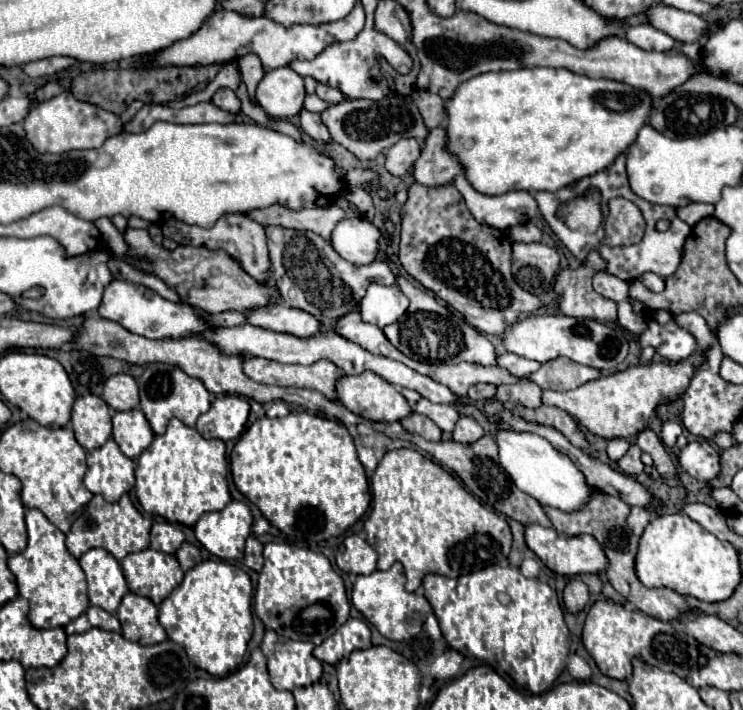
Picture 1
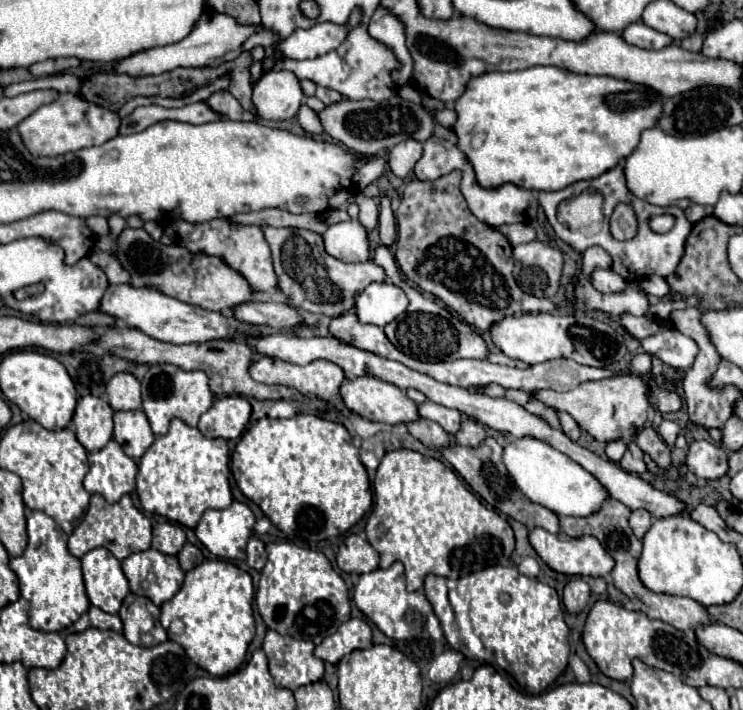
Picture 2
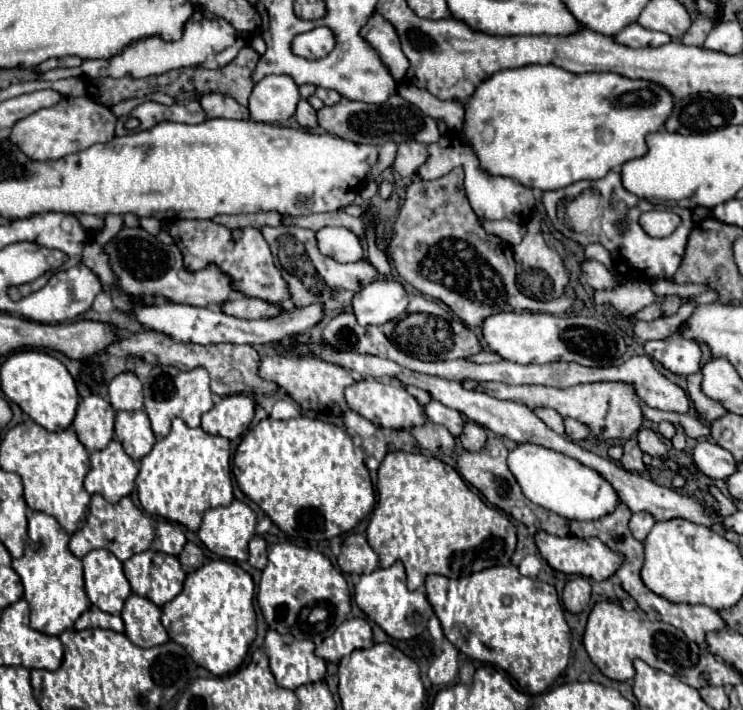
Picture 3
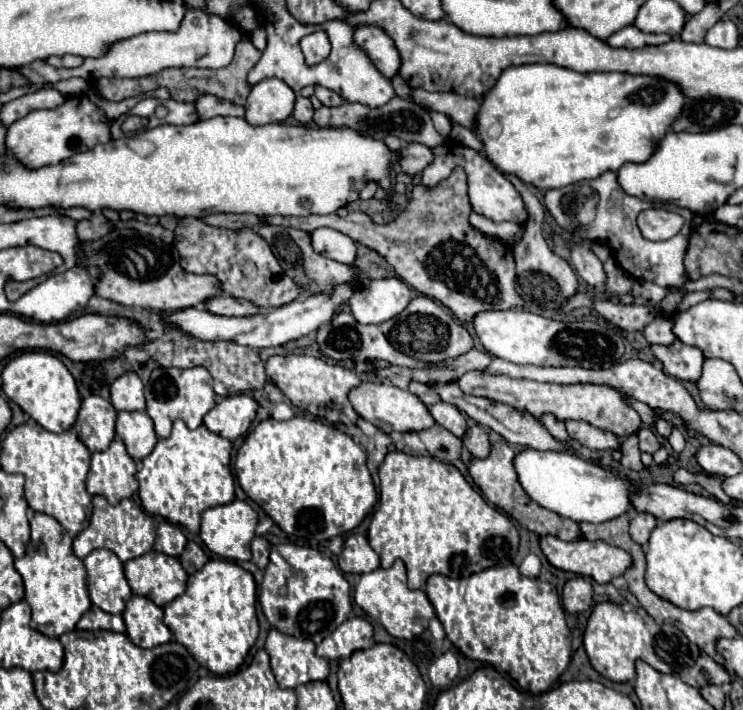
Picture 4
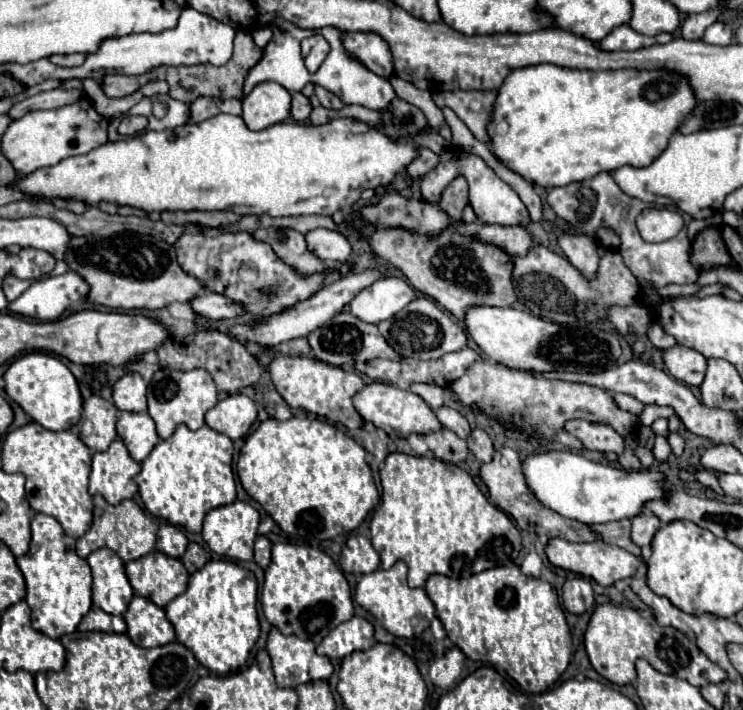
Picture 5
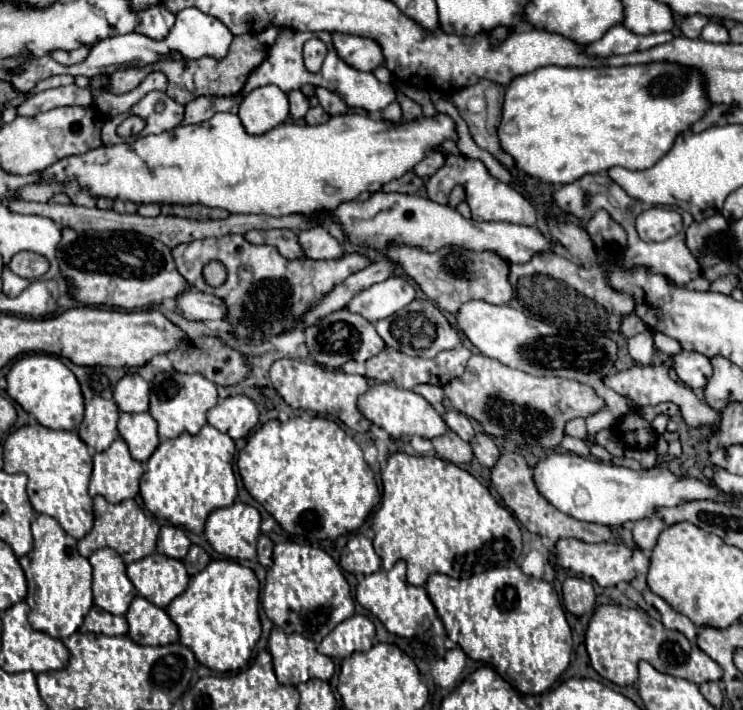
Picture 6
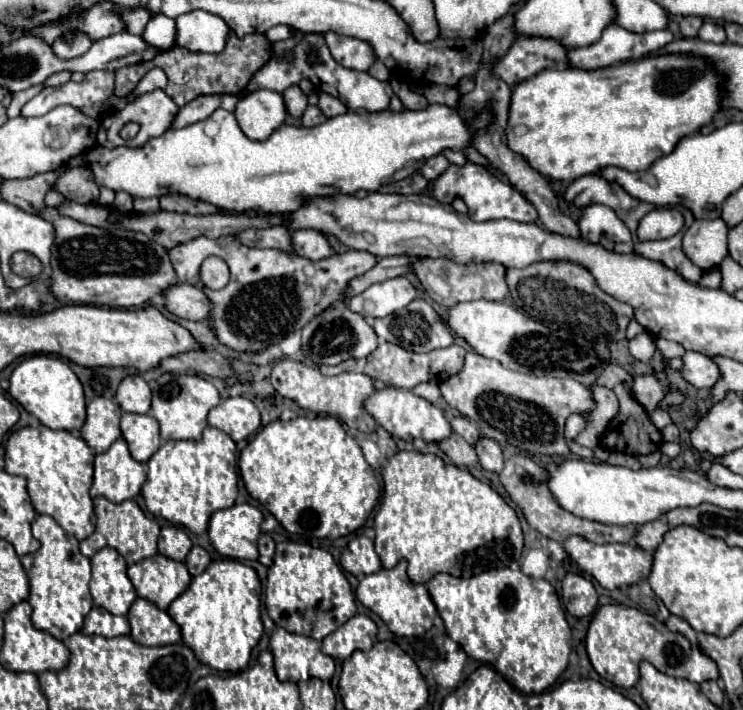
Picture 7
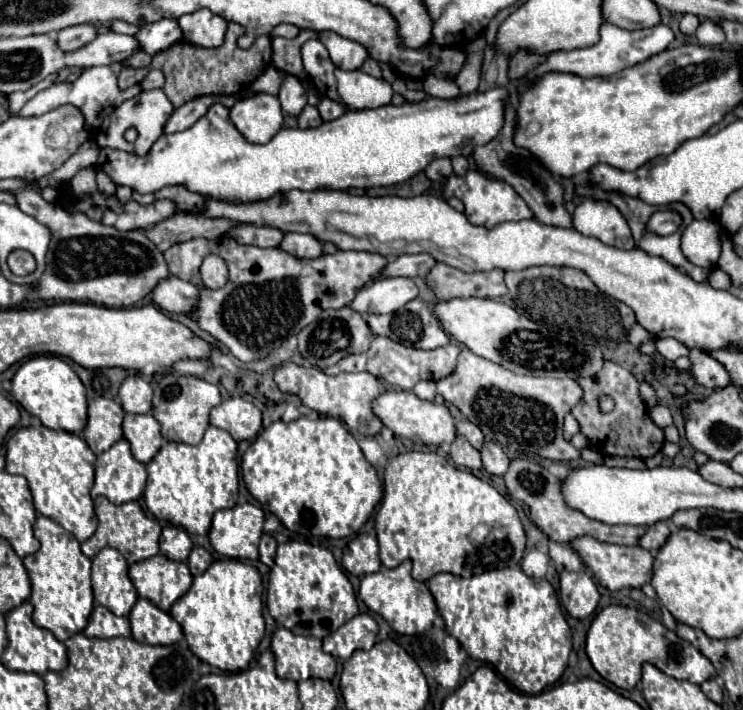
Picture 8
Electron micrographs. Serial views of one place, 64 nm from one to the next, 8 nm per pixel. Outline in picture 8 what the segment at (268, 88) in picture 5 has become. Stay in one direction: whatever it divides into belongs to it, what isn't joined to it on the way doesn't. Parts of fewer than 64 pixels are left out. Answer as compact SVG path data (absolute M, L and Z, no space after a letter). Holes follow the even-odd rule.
M264 92L236 100L230 108L230 118L244 138L254 144L268 142L282 128L284 120L280 100Z

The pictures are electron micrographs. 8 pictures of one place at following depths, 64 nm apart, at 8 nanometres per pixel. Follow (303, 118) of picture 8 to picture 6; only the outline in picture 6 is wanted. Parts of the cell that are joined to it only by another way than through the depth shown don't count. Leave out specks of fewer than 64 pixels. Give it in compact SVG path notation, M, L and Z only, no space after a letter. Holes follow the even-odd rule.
M316 106L316 108L310 108L310 110L308 110L308 114L306 114L304 120L306 120L308 124L324 124L326 118L330 118L330 114L324 112L322 106Z

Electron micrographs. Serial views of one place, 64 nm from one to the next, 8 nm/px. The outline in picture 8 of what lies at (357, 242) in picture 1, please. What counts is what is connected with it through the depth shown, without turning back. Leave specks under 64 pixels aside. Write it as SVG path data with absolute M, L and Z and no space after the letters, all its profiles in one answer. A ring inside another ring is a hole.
M296 232L286 234L280 248L296 258L314 260L322 256L322 242L312 234L296 234Z

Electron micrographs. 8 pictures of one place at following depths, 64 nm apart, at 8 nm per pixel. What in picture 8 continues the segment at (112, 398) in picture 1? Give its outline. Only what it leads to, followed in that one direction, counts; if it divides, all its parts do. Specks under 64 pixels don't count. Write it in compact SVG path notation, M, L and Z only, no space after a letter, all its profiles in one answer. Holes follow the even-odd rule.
M132 374L122 382L118 398L122 408L132 414L146 414L152 408L152 388L140 374Z

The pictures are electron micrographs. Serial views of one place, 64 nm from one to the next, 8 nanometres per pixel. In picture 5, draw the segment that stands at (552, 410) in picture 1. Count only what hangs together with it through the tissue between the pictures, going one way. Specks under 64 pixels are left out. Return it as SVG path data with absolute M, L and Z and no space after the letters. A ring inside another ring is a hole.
M568 420L564 426L572 436L576 436L584 448L598 452L622 454L624 438L606 424L592 424L586 420Z

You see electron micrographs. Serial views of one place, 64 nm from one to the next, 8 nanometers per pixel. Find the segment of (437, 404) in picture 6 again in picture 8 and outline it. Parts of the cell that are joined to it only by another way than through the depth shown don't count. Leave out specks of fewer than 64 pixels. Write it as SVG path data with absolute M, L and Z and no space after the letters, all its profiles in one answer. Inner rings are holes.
M428 380L428 382L418 382L414 388L412 388L412 392L418 396L418 398L422 398L422 400L436 400L436 384L432 382L432 380Z

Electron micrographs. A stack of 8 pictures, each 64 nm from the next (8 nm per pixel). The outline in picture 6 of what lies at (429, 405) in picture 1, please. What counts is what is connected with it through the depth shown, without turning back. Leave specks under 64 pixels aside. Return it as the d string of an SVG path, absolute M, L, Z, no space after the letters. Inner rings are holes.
M448 410L446 414L442 414L442 420L444 420L446 426L448 426L450 430L454 430L462 440L468 442L468 440L474 436L474 428L472 428L472 424L470 424L470 420L468 420L466 414L462 414L462 412L458 412L458 410Z

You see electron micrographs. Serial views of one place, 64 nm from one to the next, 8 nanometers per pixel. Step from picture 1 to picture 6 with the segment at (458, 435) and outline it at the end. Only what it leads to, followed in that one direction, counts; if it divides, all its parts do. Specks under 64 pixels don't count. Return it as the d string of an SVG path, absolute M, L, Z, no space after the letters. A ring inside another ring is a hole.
M480 432L480 434L476 434L476 436L470 440L470 446L472 446L472 452L474 452L476 460L478 460L482 466L492 468L492 466L496 464L500 450L498 450L498 446L494 444L492 436Z

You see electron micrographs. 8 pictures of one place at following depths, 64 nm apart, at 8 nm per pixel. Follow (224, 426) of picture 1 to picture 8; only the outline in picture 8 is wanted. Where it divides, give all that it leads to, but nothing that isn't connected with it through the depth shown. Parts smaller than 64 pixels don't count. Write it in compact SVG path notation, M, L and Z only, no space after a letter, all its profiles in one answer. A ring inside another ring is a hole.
M236 396L224 400L210 412L210 424L226 430L232 438L236 438L236 442L240 442L250 440L260 432L262 414L252 402Z

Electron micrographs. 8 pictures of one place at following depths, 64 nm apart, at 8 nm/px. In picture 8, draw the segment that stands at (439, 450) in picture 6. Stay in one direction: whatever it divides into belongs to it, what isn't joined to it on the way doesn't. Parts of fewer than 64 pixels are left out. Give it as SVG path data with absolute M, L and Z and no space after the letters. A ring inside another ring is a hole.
M456 436L456 440L450 444L450 458L454 460L454 464L458 468L470 468L470 470L478 470L482 468L480 462L480 452L476 448L470 446L470 442L464 436Z

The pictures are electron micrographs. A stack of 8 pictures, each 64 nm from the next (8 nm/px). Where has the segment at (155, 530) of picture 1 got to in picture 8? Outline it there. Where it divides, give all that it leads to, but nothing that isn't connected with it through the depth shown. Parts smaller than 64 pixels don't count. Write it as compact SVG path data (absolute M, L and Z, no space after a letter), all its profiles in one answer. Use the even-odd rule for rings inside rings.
M166 526L160 536L160 554L164 554L170 560L186 562L188 554L192 550L192 540L186 534L186 530L176 526Z

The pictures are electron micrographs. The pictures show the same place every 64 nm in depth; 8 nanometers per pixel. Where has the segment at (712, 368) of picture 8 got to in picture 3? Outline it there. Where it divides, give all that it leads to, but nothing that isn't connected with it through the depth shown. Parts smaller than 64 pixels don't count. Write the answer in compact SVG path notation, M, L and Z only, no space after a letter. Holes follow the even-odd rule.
M680 332L672 334L672 338L652 340L644 344L648 356L656 358L662 366L666 366L674 374L692 374L700 368L700 348L696 342L684 338Z

